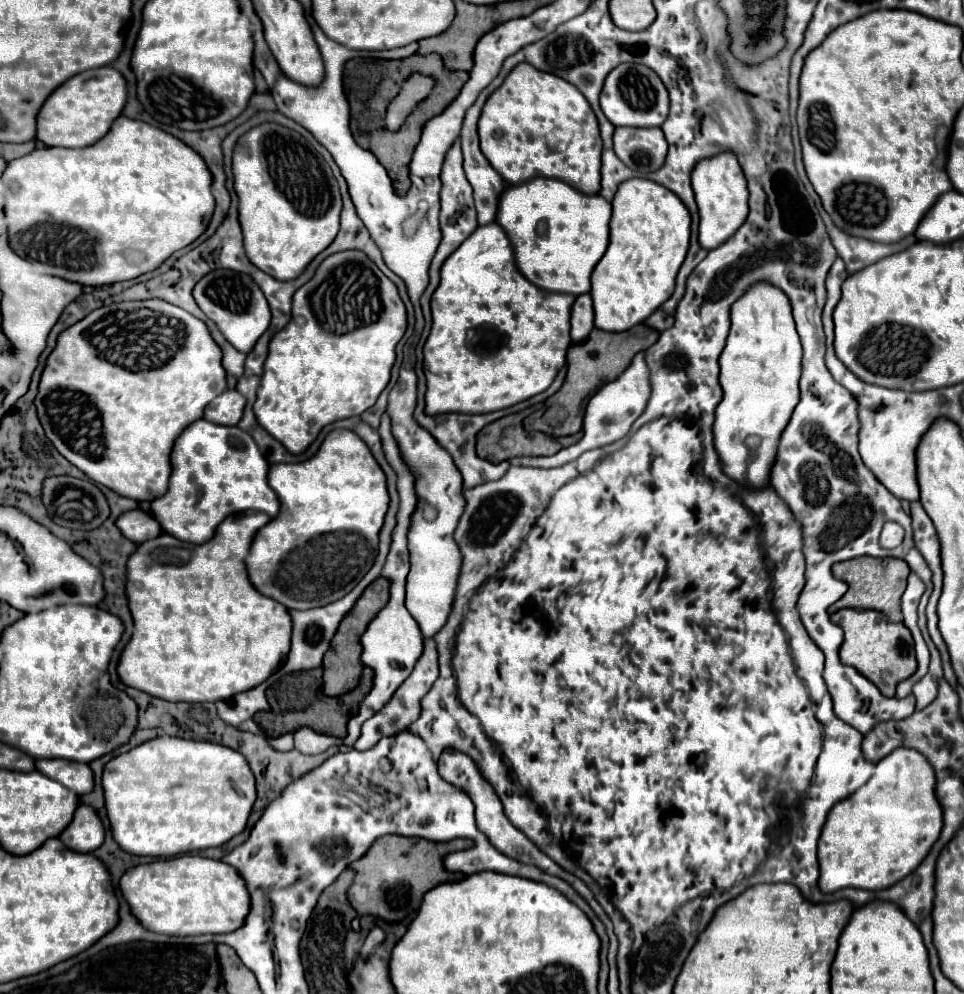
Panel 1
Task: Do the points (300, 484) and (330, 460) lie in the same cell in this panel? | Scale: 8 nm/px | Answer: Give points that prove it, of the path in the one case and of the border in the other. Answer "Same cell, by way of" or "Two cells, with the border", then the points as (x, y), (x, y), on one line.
Same cell, by way of (312, 464)

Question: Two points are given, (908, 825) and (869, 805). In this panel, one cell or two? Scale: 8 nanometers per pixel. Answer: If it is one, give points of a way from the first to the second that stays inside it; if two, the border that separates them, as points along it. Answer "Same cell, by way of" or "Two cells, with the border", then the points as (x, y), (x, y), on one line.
Same cell, by way of (889, 811)

